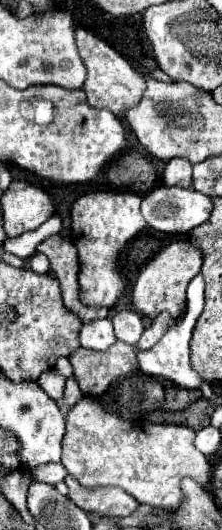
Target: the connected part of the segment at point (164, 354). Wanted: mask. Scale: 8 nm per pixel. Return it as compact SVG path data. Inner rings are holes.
M198 273L190 285L188 285L188 305L186 305L186 313L182 317L182 321L176 321L170 331L148 351L138 351L138 365L146 375L152 377L164 377L164 379L172 379L176 385L186 387L186 389L200 389L202 385L202 377L198 377L194 373L194 369L190 367L190 359L188 359L188 345L190 345L190 337L192 337L192 329L200 317L204 309L204 277L202 273Z

